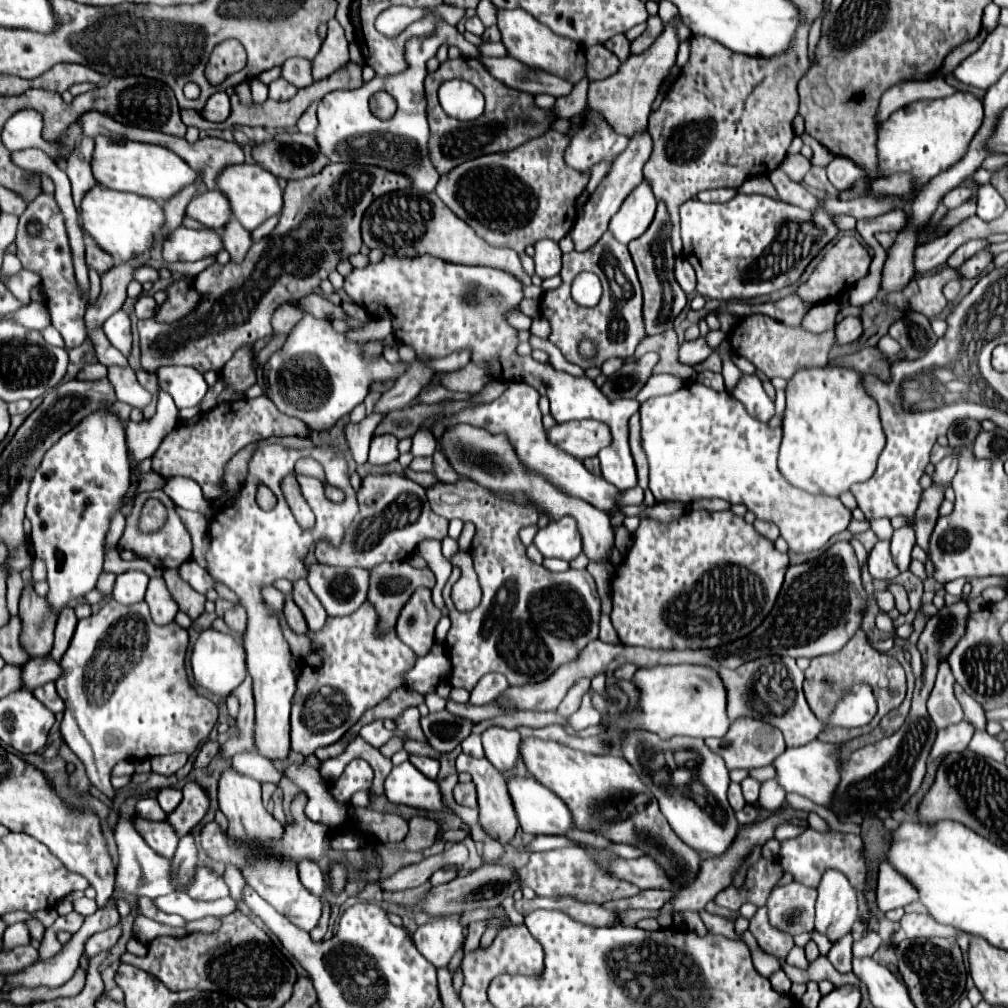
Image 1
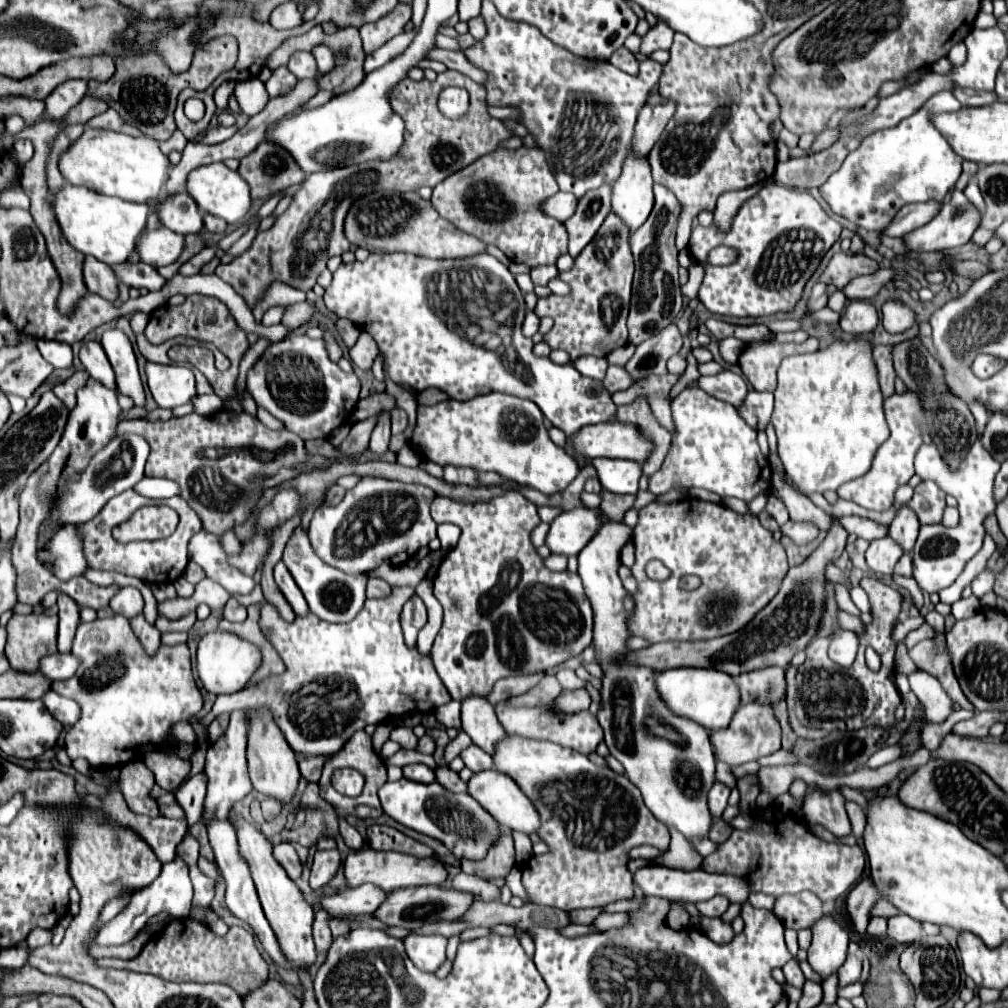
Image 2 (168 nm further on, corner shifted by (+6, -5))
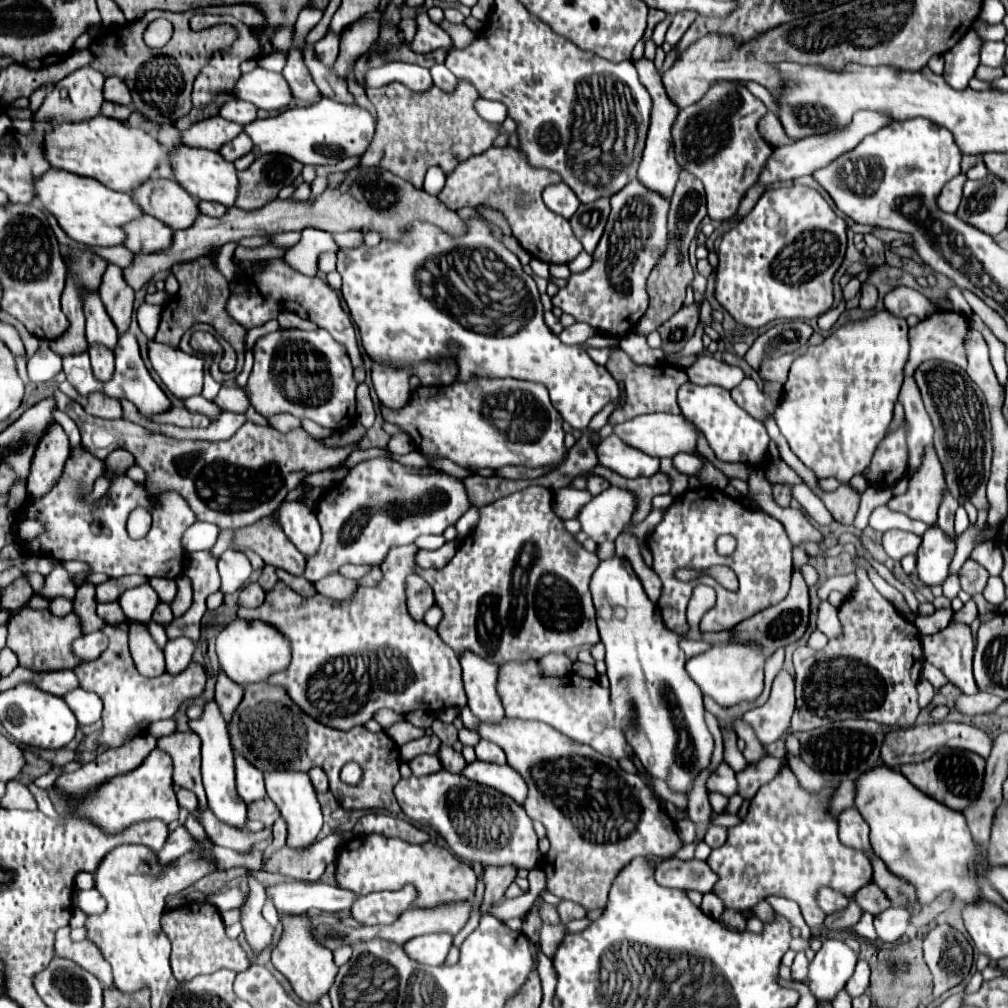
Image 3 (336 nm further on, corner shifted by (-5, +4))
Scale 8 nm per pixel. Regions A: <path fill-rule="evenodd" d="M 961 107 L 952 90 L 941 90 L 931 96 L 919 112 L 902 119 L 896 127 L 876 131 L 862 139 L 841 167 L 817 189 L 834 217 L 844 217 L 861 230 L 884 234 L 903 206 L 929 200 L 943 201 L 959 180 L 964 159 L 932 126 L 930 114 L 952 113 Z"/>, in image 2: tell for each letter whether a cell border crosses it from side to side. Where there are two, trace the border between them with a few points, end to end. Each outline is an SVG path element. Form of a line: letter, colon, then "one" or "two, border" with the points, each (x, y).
A: one

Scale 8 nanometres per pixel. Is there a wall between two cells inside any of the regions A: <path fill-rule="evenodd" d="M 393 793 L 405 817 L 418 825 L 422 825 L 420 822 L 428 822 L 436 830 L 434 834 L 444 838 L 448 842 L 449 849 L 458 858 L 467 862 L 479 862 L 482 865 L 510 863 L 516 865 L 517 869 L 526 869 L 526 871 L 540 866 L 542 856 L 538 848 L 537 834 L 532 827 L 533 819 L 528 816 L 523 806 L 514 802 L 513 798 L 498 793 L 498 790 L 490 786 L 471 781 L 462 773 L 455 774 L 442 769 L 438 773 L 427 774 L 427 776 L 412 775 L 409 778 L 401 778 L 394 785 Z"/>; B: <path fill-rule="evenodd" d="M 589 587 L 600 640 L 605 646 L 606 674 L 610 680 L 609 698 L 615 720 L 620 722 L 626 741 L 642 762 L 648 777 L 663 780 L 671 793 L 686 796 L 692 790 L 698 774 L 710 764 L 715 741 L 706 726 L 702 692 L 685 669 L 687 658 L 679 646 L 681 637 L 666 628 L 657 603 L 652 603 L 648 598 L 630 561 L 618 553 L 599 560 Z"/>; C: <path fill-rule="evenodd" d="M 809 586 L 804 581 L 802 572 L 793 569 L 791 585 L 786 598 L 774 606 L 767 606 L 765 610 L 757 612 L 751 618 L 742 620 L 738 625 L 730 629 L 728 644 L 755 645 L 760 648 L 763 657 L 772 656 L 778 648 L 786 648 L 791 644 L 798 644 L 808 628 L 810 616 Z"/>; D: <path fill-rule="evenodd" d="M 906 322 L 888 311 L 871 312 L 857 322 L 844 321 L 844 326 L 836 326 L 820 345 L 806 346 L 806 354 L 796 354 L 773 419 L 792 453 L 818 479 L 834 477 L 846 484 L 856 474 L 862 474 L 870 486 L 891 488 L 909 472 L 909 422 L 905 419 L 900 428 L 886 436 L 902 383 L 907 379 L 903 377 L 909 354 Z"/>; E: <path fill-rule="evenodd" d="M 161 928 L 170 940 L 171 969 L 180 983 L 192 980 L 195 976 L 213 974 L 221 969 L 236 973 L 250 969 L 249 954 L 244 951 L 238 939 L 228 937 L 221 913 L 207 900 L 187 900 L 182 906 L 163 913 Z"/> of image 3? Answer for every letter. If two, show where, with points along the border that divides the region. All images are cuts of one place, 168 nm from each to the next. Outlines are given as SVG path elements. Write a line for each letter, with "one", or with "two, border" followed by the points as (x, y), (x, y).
A: one
B: one
C: one
D: two, border (886, 436), (879, 442), (862, 473)
E: one

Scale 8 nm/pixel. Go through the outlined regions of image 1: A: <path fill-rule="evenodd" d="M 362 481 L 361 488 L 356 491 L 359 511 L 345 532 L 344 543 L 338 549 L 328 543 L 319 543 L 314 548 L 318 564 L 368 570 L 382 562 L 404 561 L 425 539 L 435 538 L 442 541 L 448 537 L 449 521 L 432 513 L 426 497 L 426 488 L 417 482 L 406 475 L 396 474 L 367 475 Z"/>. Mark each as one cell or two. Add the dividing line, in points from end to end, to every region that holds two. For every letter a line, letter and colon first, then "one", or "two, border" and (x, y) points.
A: one

